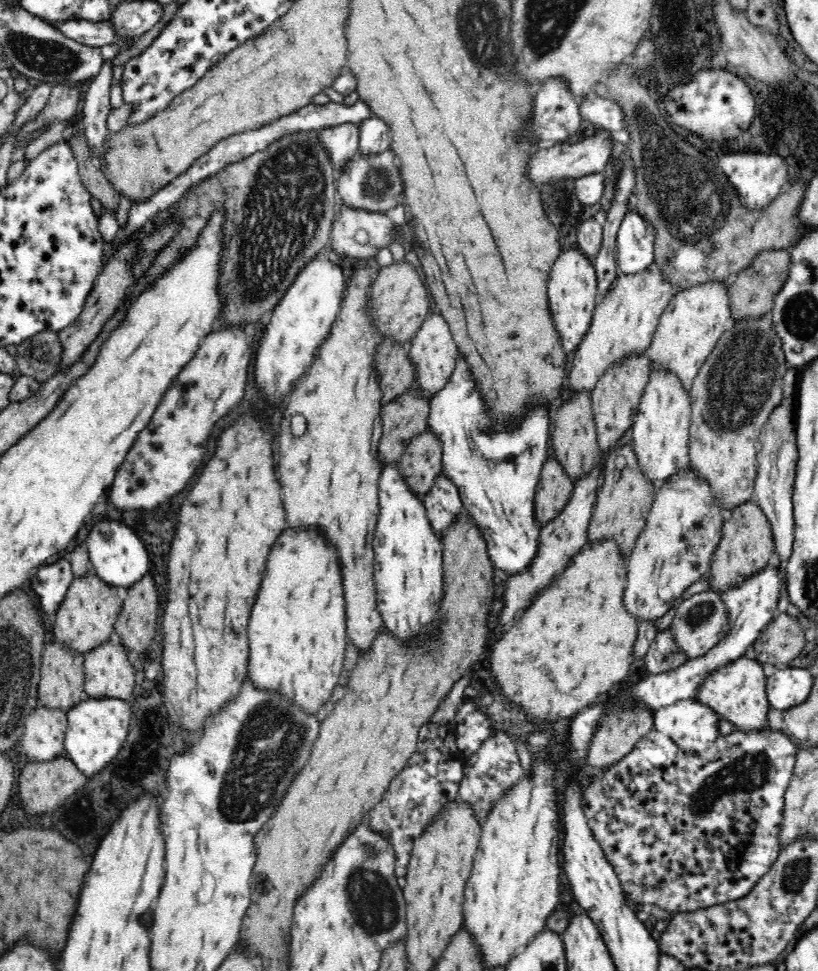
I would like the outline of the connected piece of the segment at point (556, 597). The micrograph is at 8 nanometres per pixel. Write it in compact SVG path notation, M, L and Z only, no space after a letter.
M602 538L601 540L594 540L594 542L588 542L578 554L574 554L570 558L570 562L566 564L564 572L560 572L556 576L556 580L532 600L531 605L518 617L520 618L518 624L510 632L506 632L506 636L502 636L492 647L491 670L495 676L495 682L500 686L500 690L506 694L506 698L510 698L512 702L516 702L516 704L522 706L524 712L528 714L527 719L530 722L546 726L546 724L554 724L560 718L568 718L568 716L572 716L575 712L584 710L587 706L599 702L605 697L607 690L610 690L614 684L622 682L628 676L628 672L631 671L630 664L632 664L635 658L634 645L638 636L639 620L626 610L623 601L627 579L627 560L628 557L621 553L619 544L613 538Z

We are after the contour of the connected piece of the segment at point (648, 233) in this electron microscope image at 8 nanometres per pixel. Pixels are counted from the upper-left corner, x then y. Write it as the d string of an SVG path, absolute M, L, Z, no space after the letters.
M628 210L616 232L616 262L623 274L636 274L655 262L654 230L636 210Z

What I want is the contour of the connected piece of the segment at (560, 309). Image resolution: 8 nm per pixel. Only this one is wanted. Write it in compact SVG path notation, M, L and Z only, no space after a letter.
M577 246L563 247L560 256L555 260L547 279L547 295L549 298L549 307L551 308L551 317L554 321L555 329L562 339L562 347L566 353L576 352L576 348L586 337L590 328L593 312L598 302L595 300L597 295L597 274L590 258Z

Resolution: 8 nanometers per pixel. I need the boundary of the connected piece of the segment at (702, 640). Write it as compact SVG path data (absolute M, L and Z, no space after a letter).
M711 589L683 600L677 606L677 612L678 614L670 627L675 636L675 642L688 657L705 655L726 636L727 628L730 626L728 608L726 608L720 593Z

